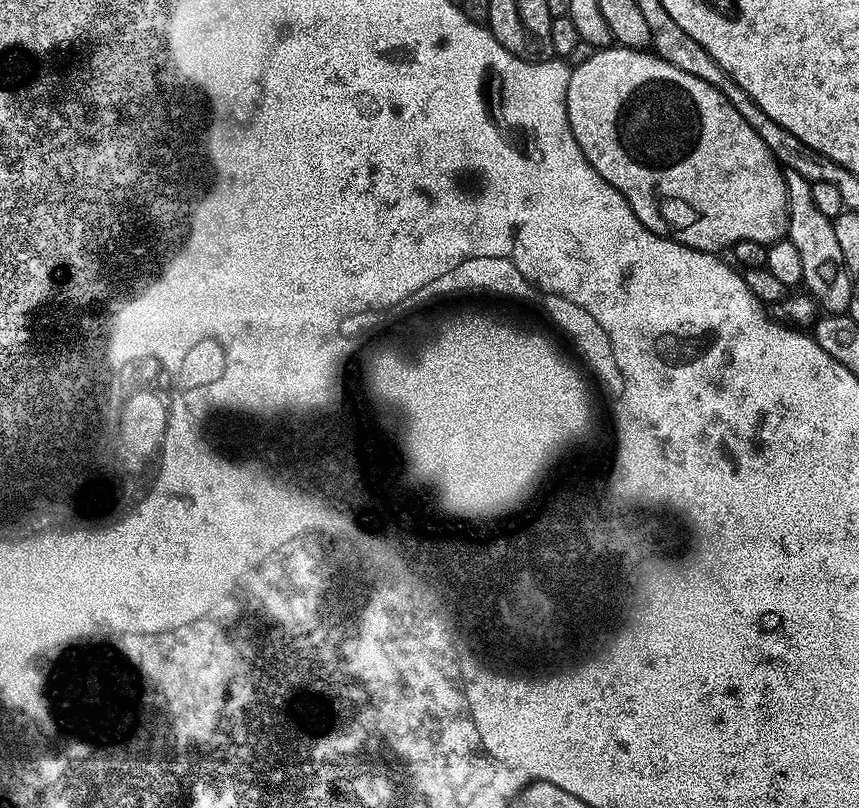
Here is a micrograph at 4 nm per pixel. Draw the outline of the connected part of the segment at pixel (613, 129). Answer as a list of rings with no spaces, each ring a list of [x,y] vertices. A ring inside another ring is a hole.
[[[609,46],[597,50],[592,58],[581,65],[573,67],[566,80],[566,123],[574,134],[582,154],[610,182],[610,186],[617,188],[626,198],[634,214],[654,234],[668,236],[677,240],[685,248],[697,248],[703,252],[717,254],[731,249],[733,244],[749,240],[762,245],[770,245],[775,240],[785,239],[788,235],[788,180],[785,169],[772,151],[758,138],[754,126],[738,114],[735,106],[722,95],[717,88],[710,86],[710,82],[702,82],[702,78],[694,78],[694,74],[686,74],[686,70],[678,70],[678,66],[670,66],[670,62],[661,60],[659,56],[648,50],[635,48],[621,48]]]

